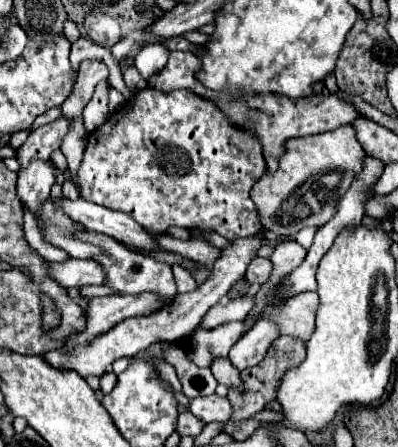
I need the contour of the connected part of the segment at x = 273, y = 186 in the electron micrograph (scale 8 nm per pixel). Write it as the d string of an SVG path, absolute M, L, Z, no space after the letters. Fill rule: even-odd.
M342 125L334 131L328 133L320 133L320 135L310 135L310 137L298 137L298 139L290 139L286 143L286 153L280 159L280 167L276 173L264 173L262 179L252 187L250 197L254 201L254 205L258 207L258 217L262 227L266 227L268 231L274 231L276 235L286 235L292 237L296 235L300 229L304 227L322 227L326 225L332 215L334 215L334 207L336 201L342 193L346 193L346 189L350 187L354 175L362 169L362 157L364 149L358 143L352 125ZM326 173L340 173L340 183L336 189L328 189L324 183L320 183L320 177Z

